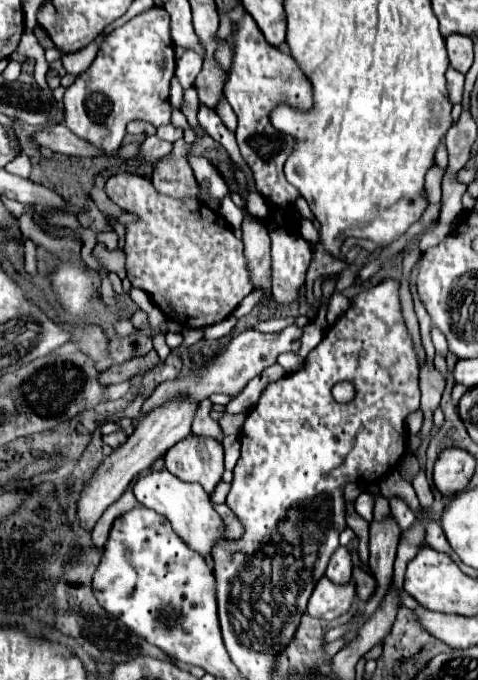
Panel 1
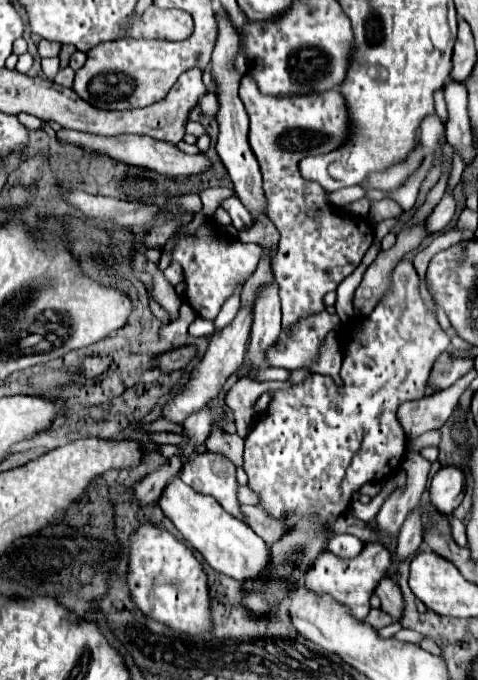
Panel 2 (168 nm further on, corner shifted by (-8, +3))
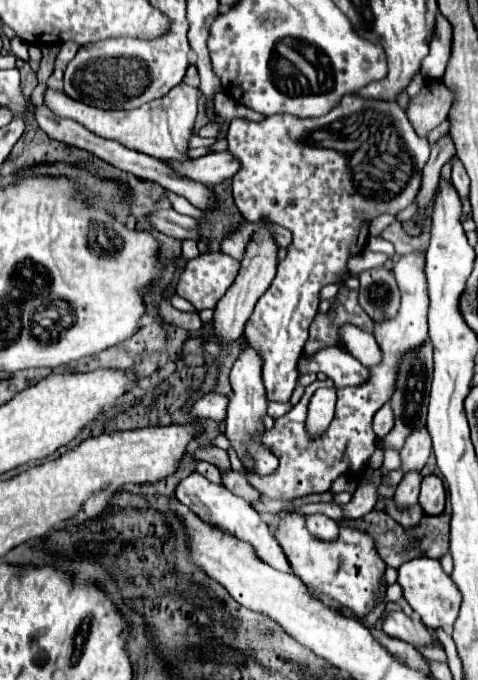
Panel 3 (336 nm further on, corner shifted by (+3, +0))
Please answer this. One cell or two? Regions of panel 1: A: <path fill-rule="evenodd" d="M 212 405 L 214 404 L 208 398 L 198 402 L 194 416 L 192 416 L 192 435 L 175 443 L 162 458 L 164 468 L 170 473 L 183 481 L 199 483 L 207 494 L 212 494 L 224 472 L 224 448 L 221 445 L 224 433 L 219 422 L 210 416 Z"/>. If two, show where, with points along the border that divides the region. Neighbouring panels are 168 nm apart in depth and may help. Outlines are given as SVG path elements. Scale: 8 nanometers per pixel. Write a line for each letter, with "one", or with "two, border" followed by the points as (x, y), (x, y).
A: two, border (192, 434), (210, 436), (220, 442)

